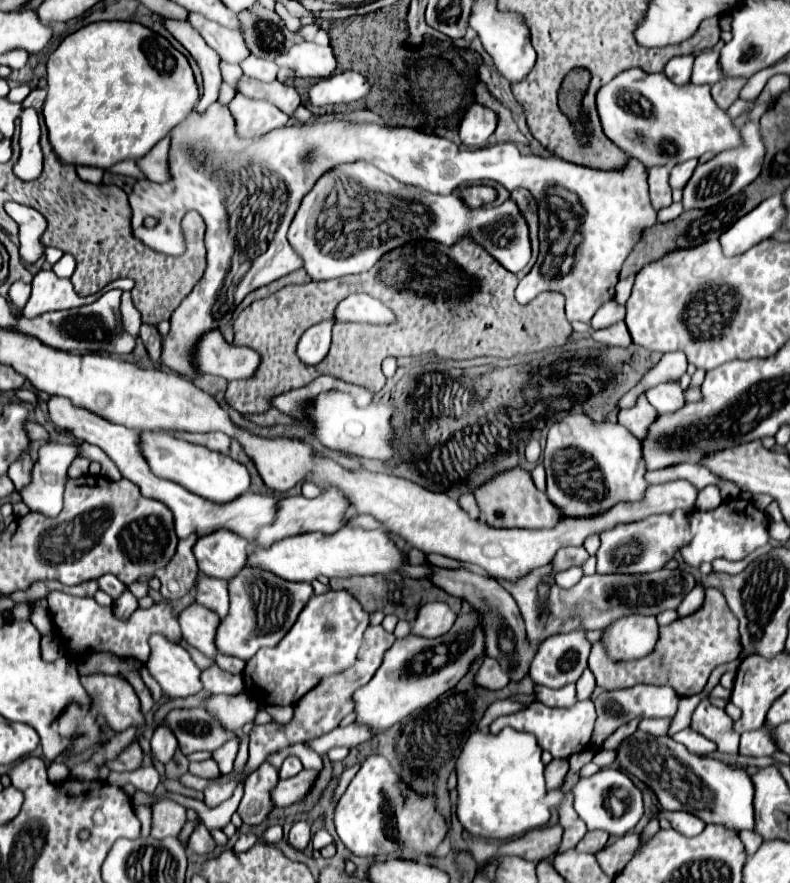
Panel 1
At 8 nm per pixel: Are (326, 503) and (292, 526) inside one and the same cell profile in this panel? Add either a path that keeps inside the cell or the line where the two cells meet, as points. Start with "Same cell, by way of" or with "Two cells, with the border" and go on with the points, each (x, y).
Same cell, by way of (307, 511)

